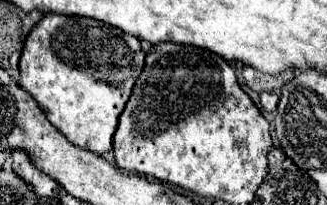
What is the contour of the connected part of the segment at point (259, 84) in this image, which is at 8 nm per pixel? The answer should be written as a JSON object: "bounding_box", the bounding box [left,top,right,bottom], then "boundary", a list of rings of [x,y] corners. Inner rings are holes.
{"bounding_box":[242,67,296,93],"boundary":[[[244,67],[242,75],[244,75],[244,83],[248,85],[248,89],[252,89],[256,93],[262,93],[262,91],[276,91],[276,89],[280,89],[284,83],[288,83],[296,75],[296,71],[280,73],[280,75],[266,75],[266,73],[258,73],[256,69]]]}

